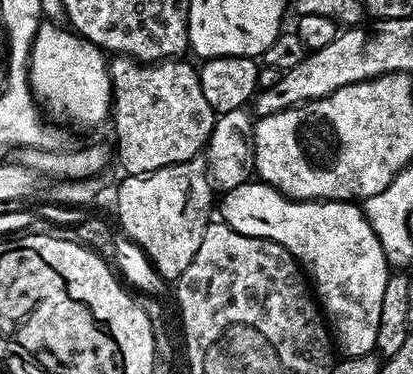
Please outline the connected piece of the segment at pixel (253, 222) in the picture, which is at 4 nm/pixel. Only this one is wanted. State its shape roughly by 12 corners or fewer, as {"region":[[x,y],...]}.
{"region":[[229,197],[234,232],[282,244],[335,349],[373,353],[390,267],[355,201]]}

